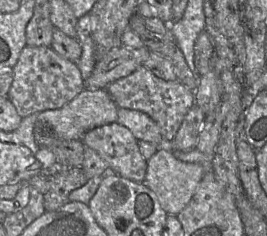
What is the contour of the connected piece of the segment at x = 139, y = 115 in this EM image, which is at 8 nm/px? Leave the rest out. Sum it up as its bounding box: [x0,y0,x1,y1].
[116,107,164,149]

